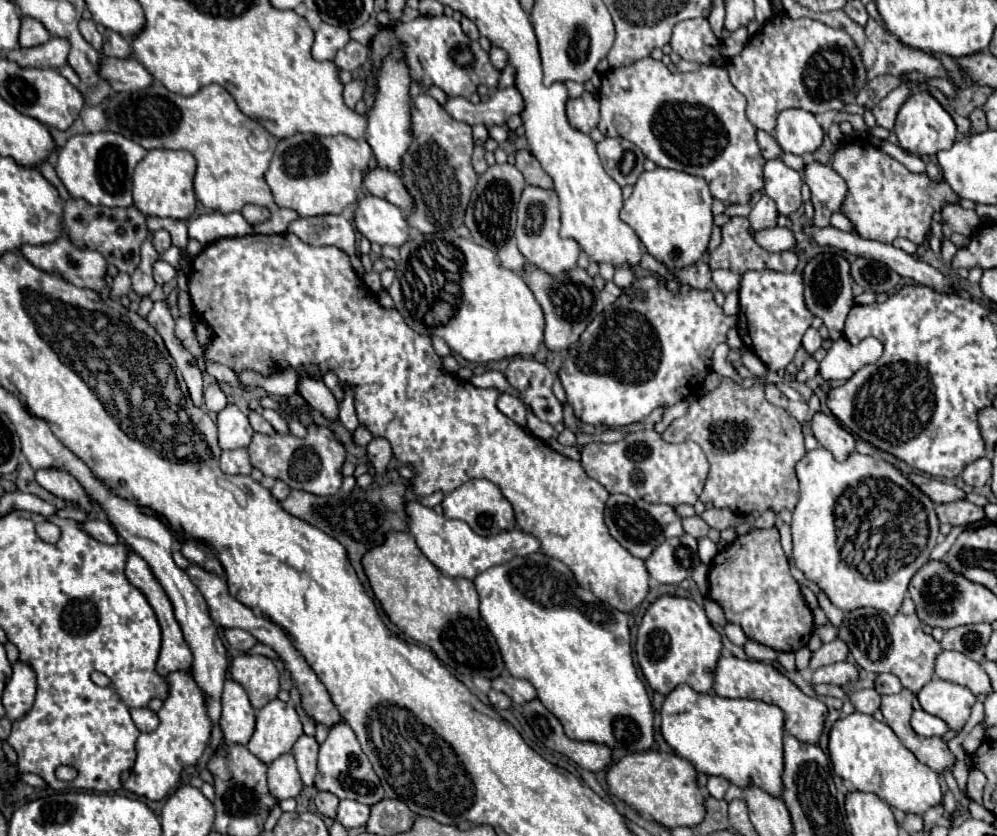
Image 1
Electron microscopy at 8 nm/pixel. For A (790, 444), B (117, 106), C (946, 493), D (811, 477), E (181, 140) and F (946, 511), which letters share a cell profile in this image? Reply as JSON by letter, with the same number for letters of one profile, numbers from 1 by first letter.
{"A":1,"B":2,"C":3,"D":4,"E":2,"F":5}

